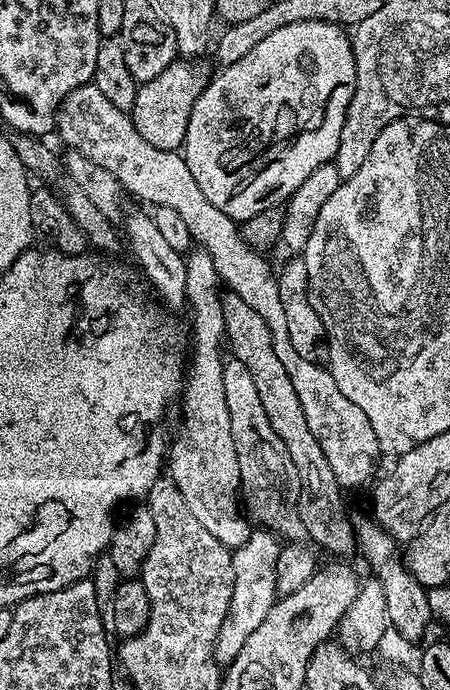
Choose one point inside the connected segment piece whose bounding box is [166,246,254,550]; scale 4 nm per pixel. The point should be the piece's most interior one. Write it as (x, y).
(204, 465)

